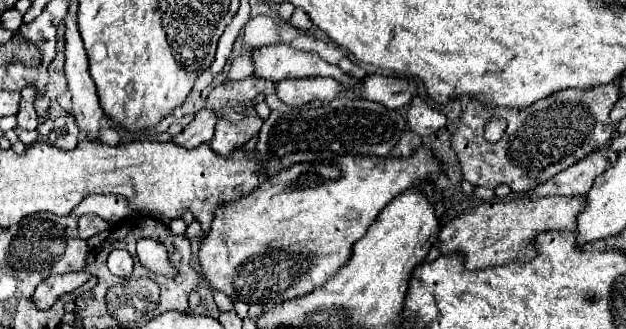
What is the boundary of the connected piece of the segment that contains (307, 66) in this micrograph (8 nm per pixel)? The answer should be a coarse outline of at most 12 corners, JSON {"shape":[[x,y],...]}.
{"shape":[[285,43],[251,55],[253,77],[275,83],[295,77],[335,77],[359,83],[317,53]]}

